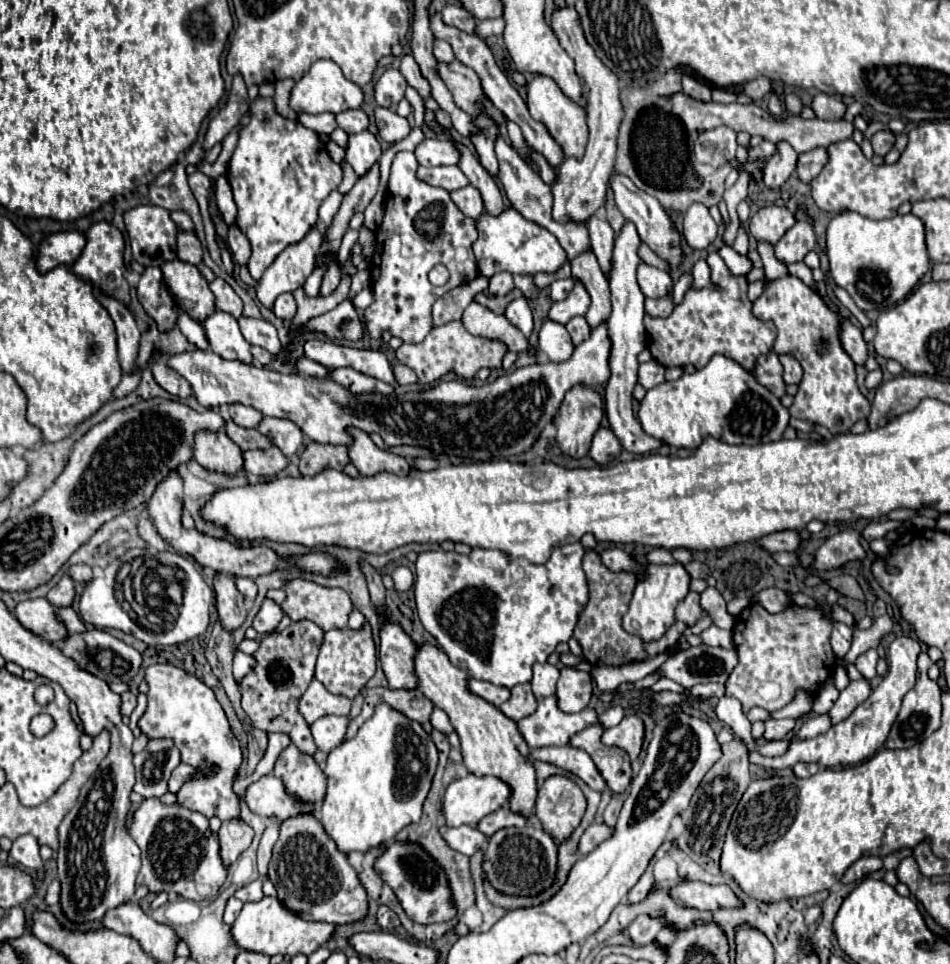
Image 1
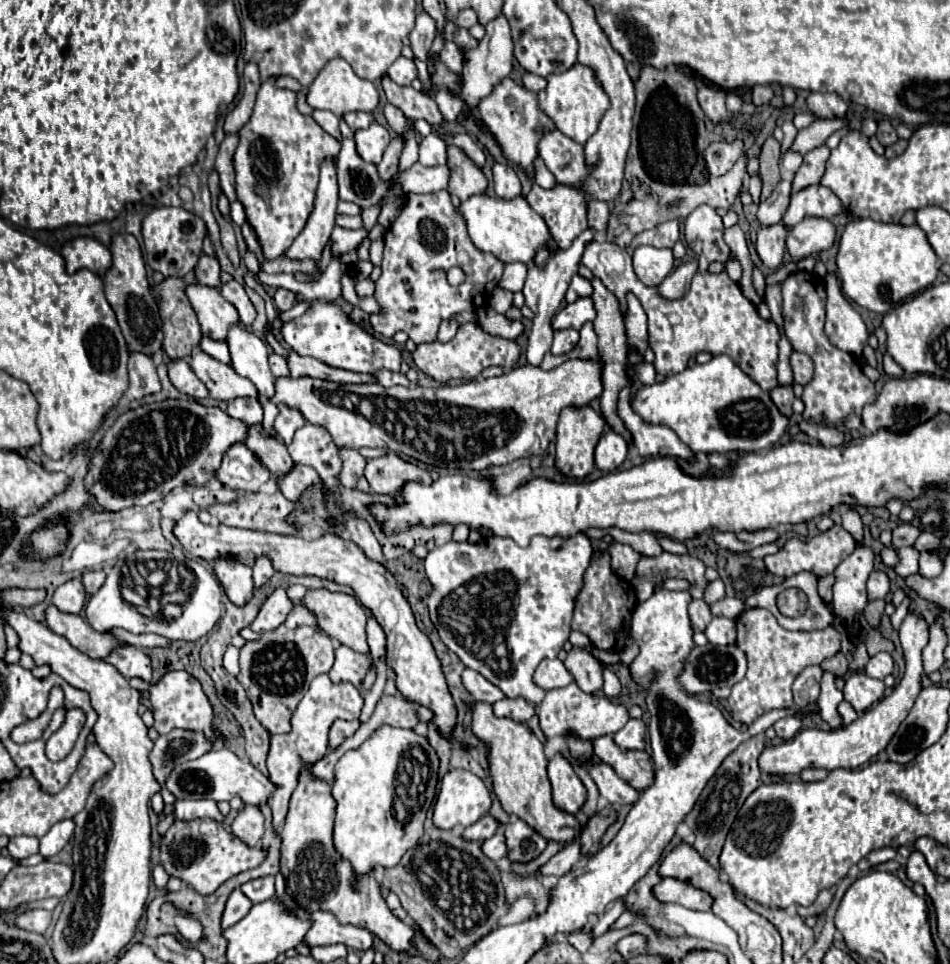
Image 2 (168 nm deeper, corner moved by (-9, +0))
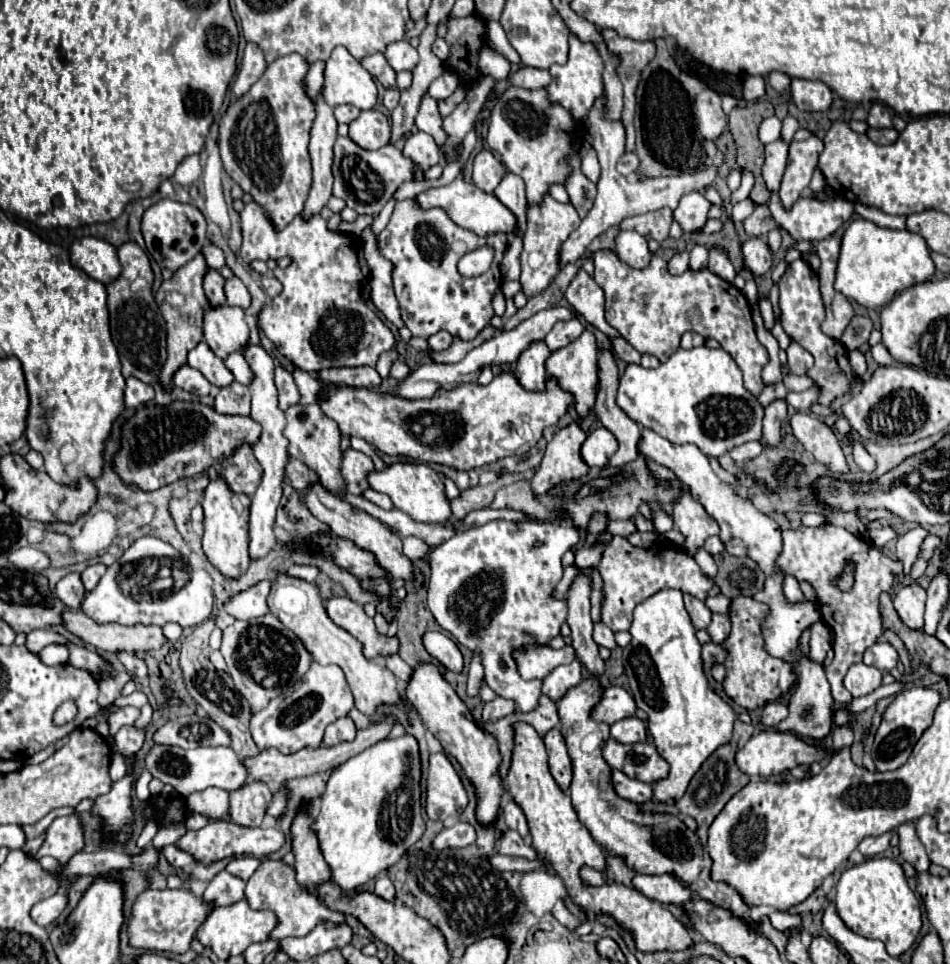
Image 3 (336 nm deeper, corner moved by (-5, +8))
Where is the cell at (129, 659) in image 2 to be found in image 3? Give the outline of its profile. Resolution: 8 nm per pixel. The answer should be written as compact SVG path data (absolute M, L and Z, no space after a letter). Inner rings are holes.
M119 651L119 661L125 665L125 669L131 675L135 675L135 677L145 677L147 675L147 665L145 665L145 661L137 653Z

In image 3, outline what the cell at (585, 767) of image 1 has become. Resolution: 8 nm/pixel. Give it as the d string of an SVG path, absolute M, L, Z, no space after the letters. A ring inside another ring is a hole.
M619 769L611 771L611 779L613 779L613 789L619 797L623 797L627 801L633 801L633 803L651 801L651 785L641 783L637 779L631 779Z

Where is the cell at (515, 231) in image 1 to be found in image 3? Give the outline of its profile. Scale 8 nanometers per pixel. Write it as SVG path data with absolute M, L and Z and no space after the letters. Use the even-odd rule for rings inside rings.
M457 177L455 181L451 181L445 187L435 187L435 189L429 189L425 193L419 193L415 197L415 201L423 209L429 209L429 207L441 207L441 209L445 209L447 215L459 227L469 229L469 231L473 231L479 237L489 237L489 235L495 235L495 233L509 235L509 233L515 233L515 229L517 229L517 217L495 195L483 193L477 185L467 183L463 177Z

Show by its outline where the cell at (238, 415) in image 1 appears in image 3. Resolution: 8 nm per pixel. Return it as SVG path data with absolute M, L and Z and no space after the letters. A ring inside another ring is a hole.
M233 381L229 387L221 387L215 397L215 411L225 415L249 415L251 393L245 385Z

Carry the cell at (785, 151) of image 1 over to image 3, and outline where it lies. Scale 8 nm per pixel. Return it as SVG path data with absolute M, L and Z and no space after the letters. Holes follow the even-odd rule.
M763 203L763 205L757 205L753 215L745 219L745 233L749 237L765 237L775 225L777 223L769 211L769 205Z

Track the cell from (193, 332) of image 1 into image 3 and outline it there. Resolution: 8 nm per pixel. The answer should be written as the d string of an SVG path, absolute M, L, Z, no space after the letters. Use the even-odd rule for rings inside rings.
M239 351L231 353L223 363L225 363L225 367L235 375L235 379L237 379L239 383L249 385L249 381L251 381L251 369L249 369L247 361L243 359L243 355L241 355Z

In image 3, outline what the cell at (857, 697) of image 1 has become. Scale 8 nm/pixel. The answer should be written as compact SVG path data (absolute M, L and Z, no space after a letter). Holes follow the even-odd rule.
M865 663L853 665L845 675L845 687L853 697L869 695L881 685L881 671Z

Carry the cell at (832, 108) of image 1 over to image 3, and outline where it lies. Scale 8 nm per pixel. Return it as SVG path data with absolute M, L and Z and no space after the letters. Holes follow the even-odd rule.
M793 79L791 99L801 111L827 111L833 103L833 91L823 81Z

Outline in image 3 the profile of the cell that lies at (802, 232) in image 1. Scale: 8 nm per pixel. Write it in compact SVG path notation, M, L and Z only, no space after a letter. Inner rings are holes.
M803 195L799 201L795 201L795 205L791 209L785 209L781 205L779 197L771 197L769 209L771 209L771 215L777 221L777 225L781 225L795 241L803 241L803 239L823 241L823 239L831 237L853 215L853 203L847 199L841 199L841 197L837 197L833 201L819 201L809 195Z

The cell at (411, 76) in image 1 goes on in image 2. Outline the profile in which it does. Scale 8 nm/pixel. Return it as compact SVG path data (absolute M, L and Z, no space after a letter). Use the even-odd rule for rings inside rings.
M425 11L417 15L417 21L415 21L415 27L413 31L409 33L409 39L411 39L411 47L413 47L413 53L415 57L419 59L427 59L427 53L431 49L431 43L437 35L437 25L433 21L433 17L429 17Z

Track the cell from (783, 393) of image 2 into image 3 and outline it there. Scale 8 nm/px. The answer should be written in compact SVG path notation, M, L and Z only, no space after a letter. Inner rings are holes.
M775 399L765 407L763 419L763 439L761 443L779 445L781 443L781 425L787 421L787 401Z

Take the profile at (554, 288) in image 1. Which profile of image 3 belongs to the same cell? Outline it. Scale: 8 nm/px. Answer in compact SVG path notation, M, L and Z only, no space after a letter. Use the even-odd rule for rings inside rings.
M579 269L575 279L569 283L565 297L567 297L569 305L581 317L585 317L593 327L597 327L599 331L603 331L611 339L621 337L621 333L617 329L607 325L607 321L603 317L603 303L605 303L603 301L603 289L593 281L593 277L589 273Z

